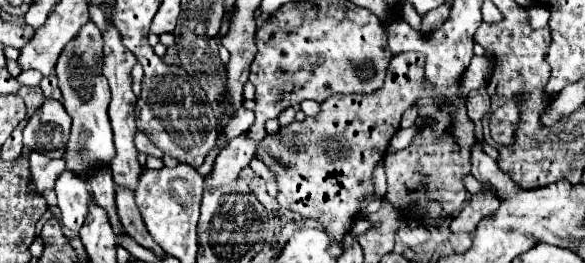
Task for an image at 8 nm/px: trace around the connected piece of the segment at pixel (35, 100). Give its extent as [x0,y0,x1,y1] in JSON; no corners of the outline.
[25,87,43,119]

